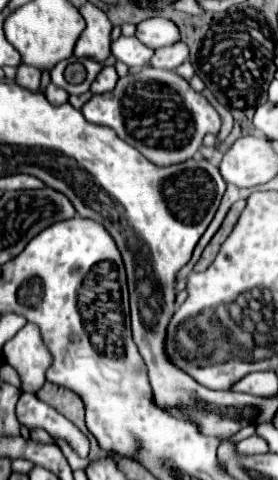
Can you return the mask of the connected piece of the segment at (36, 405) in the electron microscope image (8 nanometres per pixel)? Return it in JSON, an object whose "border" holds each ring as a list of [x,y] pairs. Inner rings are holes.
{"border":[[[32,393],[20,395],[16,405],[16,416],[20,424],[29,430],[46,429],[50,435],[66,439],[80,457],[88,457],[88,451],[90,451],[88,437],[74,423],[70,423],[64,415],[60,415],[56,409],[40,401],[36,395]]]}

